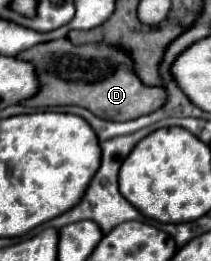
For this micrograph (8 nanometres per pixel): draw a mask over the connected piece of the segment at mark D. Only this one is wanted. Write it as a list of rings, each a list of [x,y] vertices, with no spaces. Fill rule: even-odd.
[[[68,38],[42,42],[24,50],[16,56],[18,60],[30,62],[36,70],[36,80],[40,84],[38,92],[32,98],[22,100],[20,104],[30,108],[46,108],[46,106],[82,106],[92,114],[106,120],[134,120],[144,114],[154,112],[166,100],[166,92],[162,88],[144,86],[132,70],[132,60],[122,48],[116,46],[74,46]],[[60,76],[76,76],[76,78],[60,78]]]

